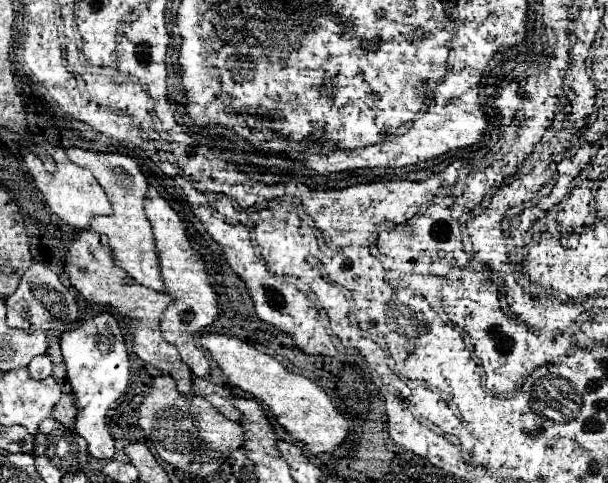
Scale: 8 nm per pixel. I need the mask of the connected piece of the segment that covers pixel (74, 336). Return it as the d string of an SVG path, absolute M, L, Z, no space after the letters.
M110 313L92 315L82 321L78 329L64 333L60 345L78 409L76 433L86 439L92 457L110 459L114 455L114 439L106 429L106 411L124 394L130 377L130 359L126 353L118 319Z

